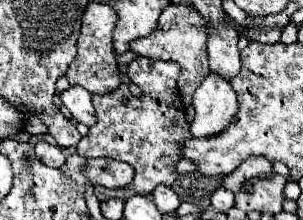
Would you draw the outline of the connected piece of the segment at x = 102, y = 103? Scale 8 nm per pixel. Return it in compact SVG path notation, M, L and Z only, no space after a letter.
M138 56L128 66L128 78L140 88L140 96L134 96L128 86L118 86L110 94L92 96L96 108L96 124L90 128L88 136L78 142L78 156L98 158L110 156L114 160L124 160L134 168L134 180L130 186L116 192L94 186L94 194L100 202L108 198L130 198L136 194L150 194L158 184L170 186L176 180L176 162L180 160L178 144L190 138L188 122L184 120L184 104L178 94L178 74L180 66L176 62L162 62Z

